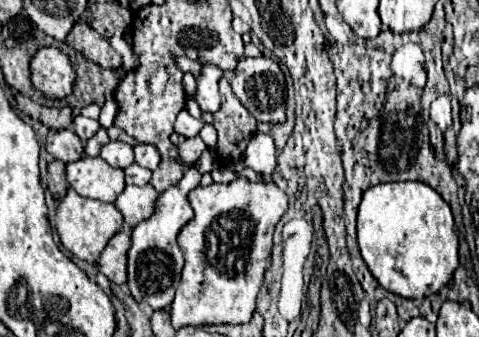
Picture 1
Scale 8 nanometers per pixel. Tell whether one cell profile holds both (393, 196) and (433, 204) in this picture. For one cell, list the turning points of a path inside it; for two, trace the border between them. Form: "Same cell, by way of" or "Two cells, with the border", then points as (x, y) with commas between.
Same cell, by way of (414, 201)

